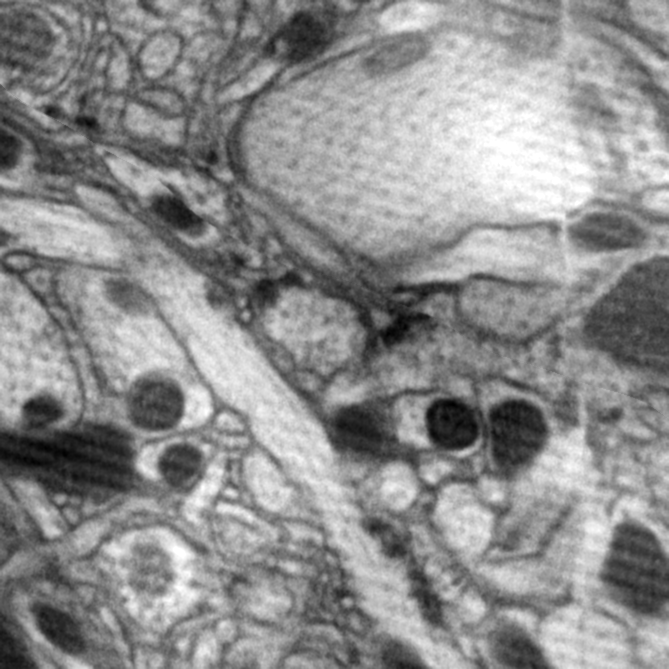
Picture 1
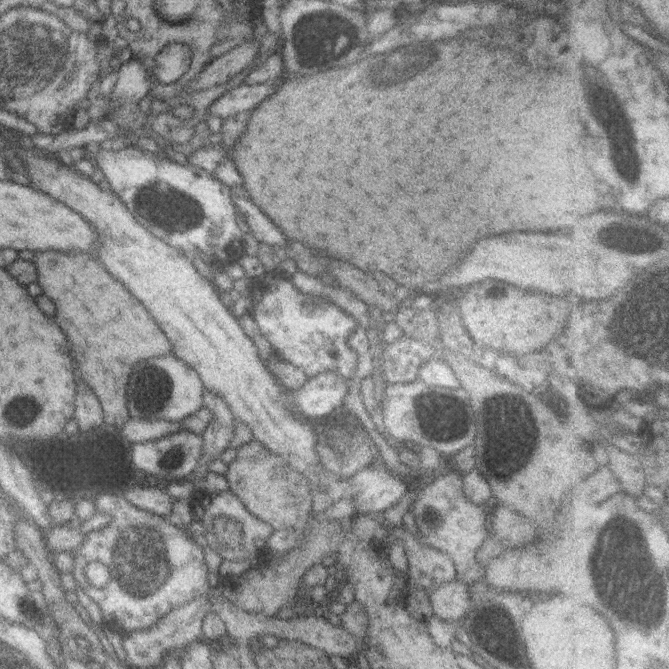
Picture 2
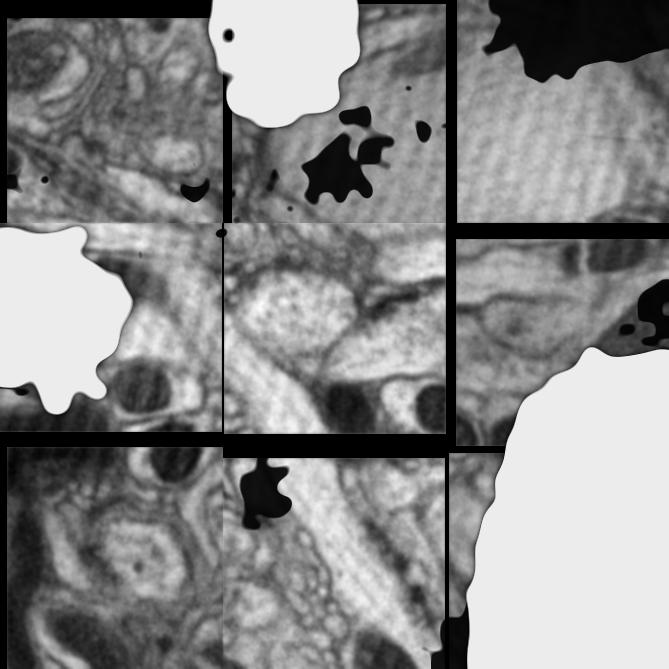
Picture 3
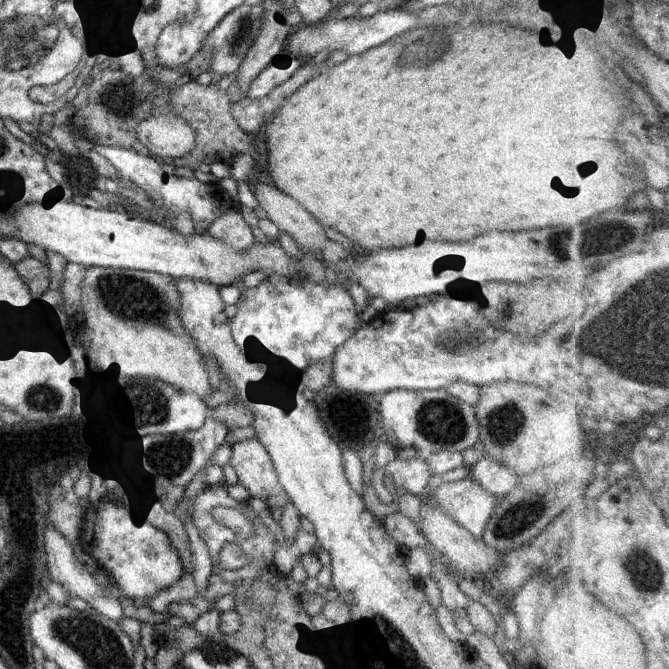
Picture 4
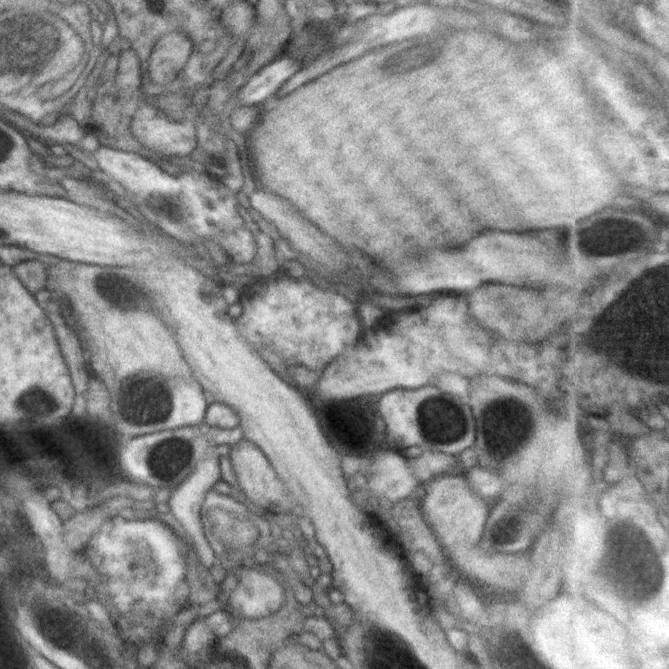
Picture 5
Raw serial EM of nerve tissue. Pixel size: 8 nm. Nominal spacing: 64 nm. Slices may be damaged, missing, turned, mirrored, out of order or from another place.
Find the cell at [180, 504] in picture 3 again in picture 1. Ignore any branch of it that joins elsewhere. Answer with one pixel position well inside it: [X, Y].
[200, 499]

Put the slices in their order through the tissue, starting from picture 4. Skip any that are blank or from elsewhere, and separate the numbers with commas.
4, 3, 5, 1, 2

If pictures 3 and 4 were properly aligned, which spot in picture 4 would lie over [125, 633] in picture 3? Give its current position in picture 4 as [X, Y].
[119, 632]

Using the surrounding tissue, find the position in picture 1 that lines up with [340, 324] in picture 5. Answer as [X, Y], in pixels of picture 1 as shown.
[350, 329]

